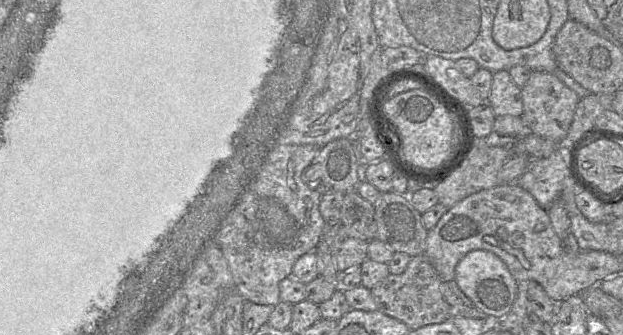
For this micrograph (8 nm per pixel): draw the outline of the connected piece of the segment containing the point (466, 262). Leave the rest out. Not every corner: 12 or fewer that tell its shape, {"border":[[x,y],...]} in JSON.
{"border":[[492,252],[455,268],[461,291],[487,316],[512,309],[517,282]]}

